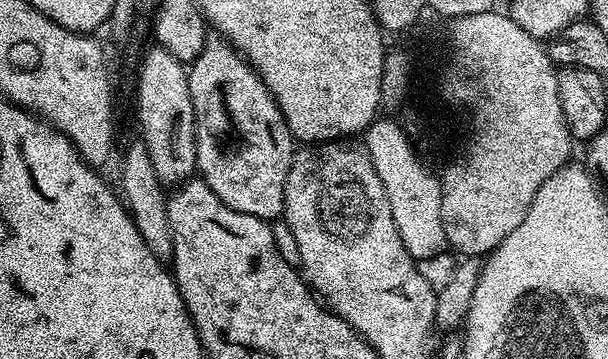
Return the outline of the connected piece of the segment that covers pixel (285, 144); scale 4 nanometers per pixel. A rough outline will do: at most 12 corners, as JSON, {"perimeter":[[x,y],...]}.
{"perimeter":[[231,43],[187,68],[199,178],[284,213],[292,134]]}

